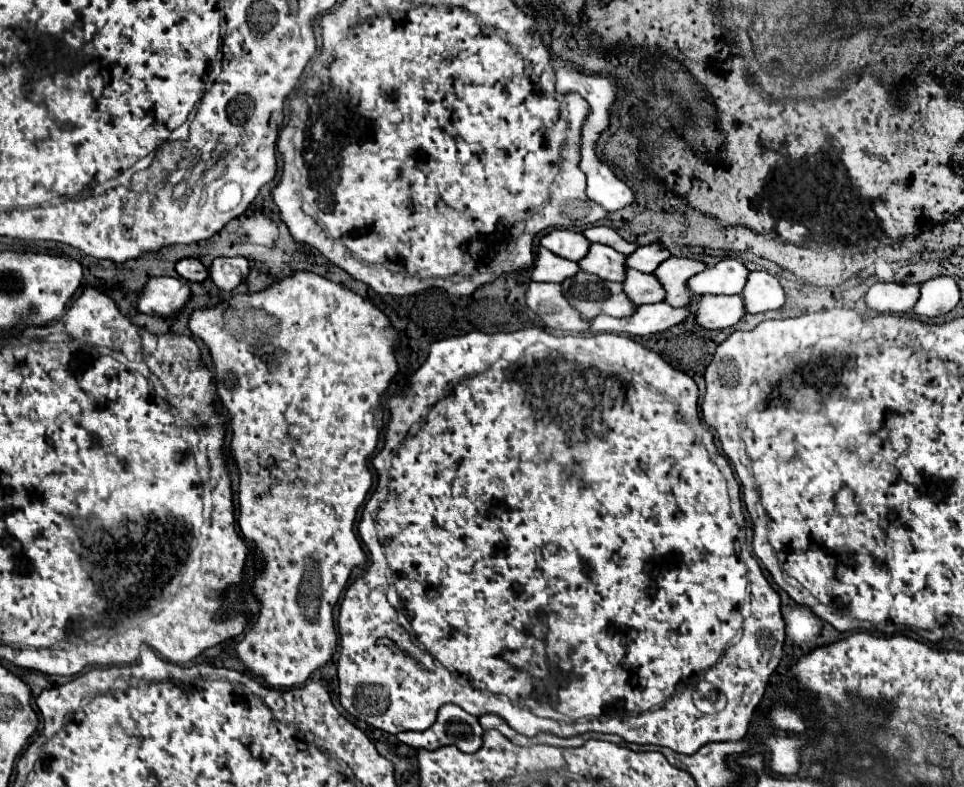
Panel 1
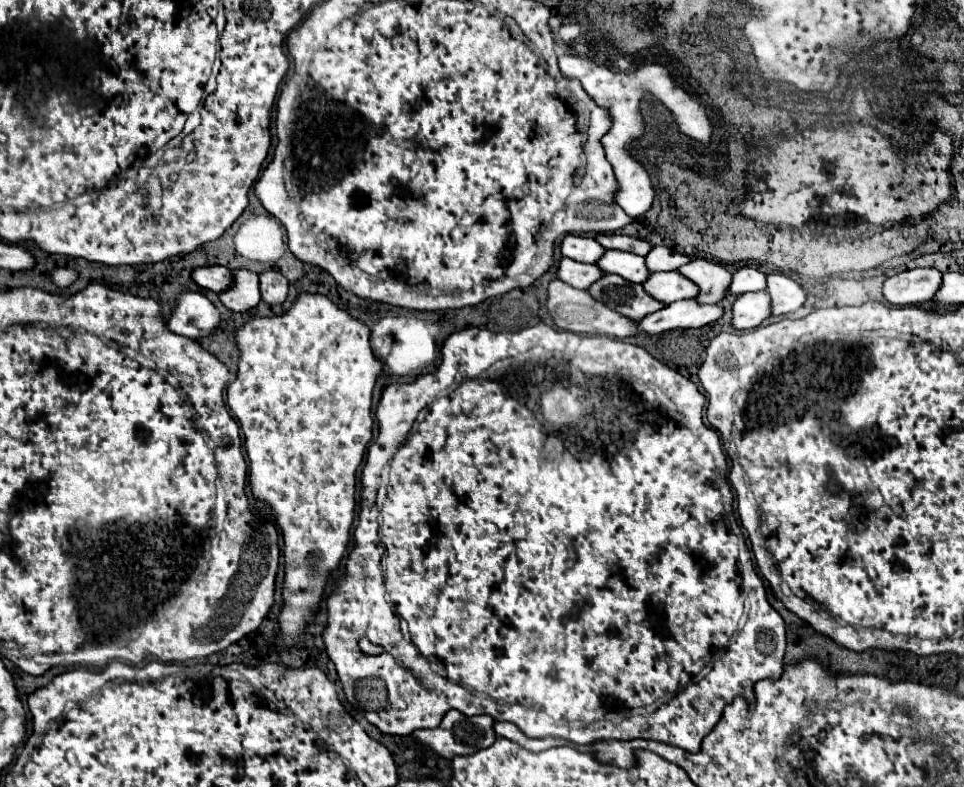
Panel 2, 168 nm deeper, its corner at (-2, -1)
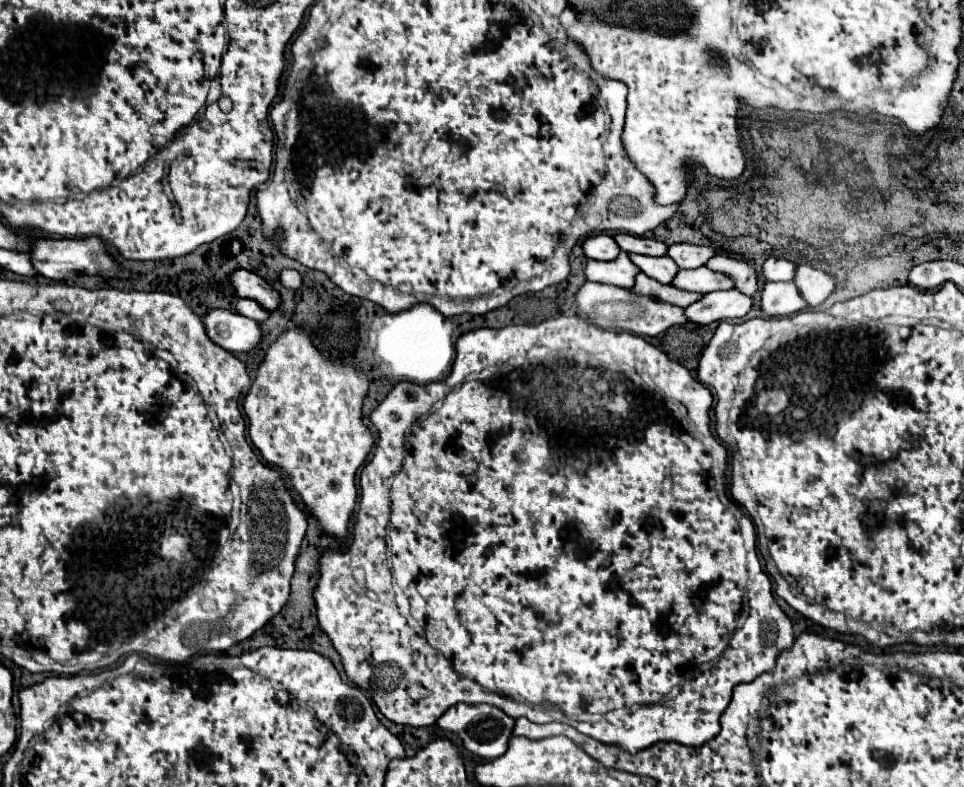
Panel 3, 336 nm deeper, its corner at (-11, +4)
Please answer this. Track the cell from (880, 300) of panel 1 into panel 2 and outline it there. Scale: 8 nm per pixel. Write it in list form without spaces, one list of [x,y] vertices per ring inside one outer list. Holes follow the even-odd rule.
[[[913,268],[891,276],[883,284],[883,294],[889,304],[915,306],[929,302],[943,282],[943,272],[937,268]]]

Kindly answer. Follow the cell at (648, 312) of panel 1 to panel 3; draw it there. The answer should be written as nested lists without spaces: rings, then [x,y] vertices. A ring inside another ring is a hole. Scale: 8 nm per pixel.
[[[728,289],[728,291],[712,291],[702,295],[702,299],[688,305],[684,313],[688,321],[706,325],[712,321],[744,317],[750,311],[750,307],[752,307],[750,297],[744,297],[736,289]]]

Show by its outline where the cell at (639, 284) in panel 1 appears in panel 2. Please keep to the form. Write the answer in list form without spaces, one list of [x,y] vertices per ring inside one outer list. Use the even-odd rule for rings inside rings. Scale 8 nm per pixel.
[[[655,272],[643,284],[643,288],[647,290],[647,294],[665,304],[683,298],[695,298],[699,294],[699,288],[679,272]]]

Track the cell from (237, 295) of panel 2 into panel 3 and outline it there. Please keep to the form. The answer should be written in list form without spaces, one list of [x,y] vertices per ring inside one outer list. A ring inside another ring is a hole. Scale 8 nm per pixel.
[[[238,299],[236,311],[240,311],[244,317],[250,317],[254,321],[266,321],[270,315],[258,301],[252,301],[252,299]]]

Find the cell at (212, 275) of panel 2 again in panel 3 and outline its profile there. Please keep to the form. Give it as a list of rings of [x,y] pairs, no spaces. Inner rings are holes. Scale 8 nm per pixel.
[[[234,269],[228,279],[238,297],[248,297],[248,299],[260,301],[260,305],[264,305],[268,311],[272,311],[272,309],[276,309],[276,305],[280,305],[278,291],[274,287],[270,287],[256,273],[246,271],[246,269]]]

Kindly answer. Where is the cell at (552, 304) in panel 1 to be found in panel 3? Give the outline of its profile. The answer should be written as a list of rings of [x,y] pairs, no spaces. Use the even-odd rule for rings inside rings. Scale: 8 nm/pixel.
[[[586,281],[578,289],[576,305],[578,305],[578,311],[590,323],[594,323],[602,329],[618,327],[618,329],[632,331],[636,335],[658,335],[672,325],[686,323],[682,307],[672,307],[672,305],[654,301],[650,297],[640,297],[640,295],[634,295],[634,293],[628,293],[626,289],[620,289],[620,287],[614,287],[614,285],[602,285],[602,283],[592,283],[592,281]]]

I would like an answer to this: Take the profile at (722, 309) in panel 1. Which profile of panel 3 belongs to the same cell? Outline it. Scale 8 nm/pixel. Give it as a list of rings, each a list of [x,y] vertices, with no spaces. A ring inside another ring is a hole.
[[[766,283],[760,297],[760,307],[768,317],[784,317],[806,309],[794,283]]]

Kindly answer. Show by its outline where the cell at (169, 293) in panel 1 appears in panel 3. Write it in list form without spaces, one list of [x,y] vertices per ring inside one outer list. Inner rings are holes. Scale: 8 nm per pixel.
[[[212,309],[202,317],[206,335],[226,351],[250,351],[262,339],[256,321],[228,309]]]

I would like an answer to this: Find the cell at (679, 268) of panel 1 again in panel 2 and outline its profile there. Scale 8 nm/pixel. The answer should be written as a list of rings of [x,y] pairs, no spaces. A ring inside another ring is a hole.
[[[695,258],[689,264],[681,266],[679,272],[699,286],[697,300],[705,304],[721,302],[727,296],[727,284],[731,284],[733,278],[733,274],[725,266],[701,258]]]

